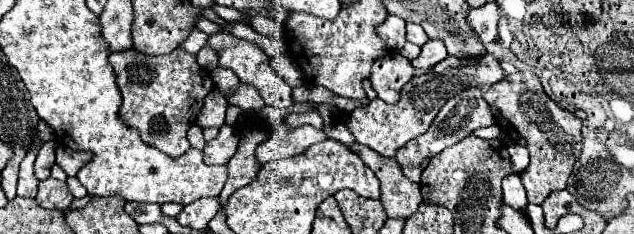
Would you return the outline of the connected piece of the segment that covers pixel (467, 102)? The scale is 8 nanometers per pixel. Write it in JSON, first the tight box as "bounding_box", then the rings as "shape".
{"bounding_box":[395,88,495,182],"shape":[[[469,88],[469,90],[465,90],[465,92],[457,94],[457,96],[453,96],[453,98],[439,110],[439,114],[435,116],[435,120],[431,122],[431,126],[429,126],[429,130],[427,130],[425,134],[413,138],[413,140],[407,142],[403,148],[399,148],[395,160],[399,162],[399,166],[403,168],[403,174],[405,174],[409,180],[419,182],[419,176],[421,176],[423,168],[427,166],[427,162],[429,162],[435,154],[439,154],[439,152],[441,152],[443,148],[447,148],[447,146],[451,146],[451,144],[463,140],[465,136],[473,134],[475,130],[479,130],[479,128],[483,128],[483,126],[491,126],[493,122],[495,122],[495,118],[493,118],[493,114],[491,114],[491,110],[487,108],[487,102],[483,100],[483,92],[481,92],[479,88]]]}

